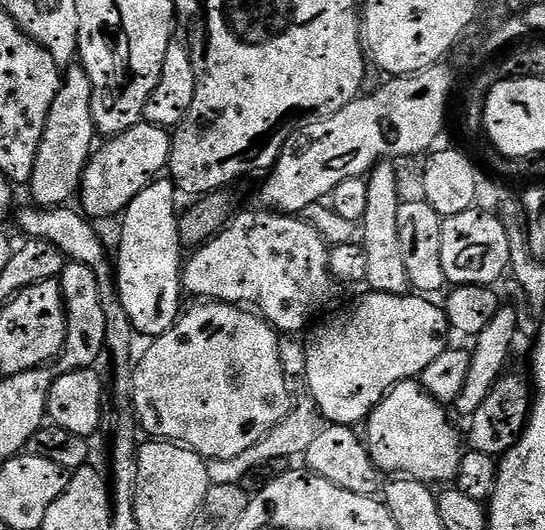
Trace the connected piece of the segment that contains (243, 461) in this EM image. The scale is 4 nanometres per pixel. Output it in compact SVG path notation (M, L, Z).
M292 379L289 385L294 396L291 411L264 438L257 440L257 444L253 444L253 448L245 448L245 452L241 452L241 456L233 456L229 460L211 460L207 462L207 471L212 486L217 484L239 484L241 476L245 476L245 472L257 468L257 464L265 464L265 460L281 460L282 458L294 460L298 454L299 457L306 455L309 444L313 444L313 440L317 440L317 436L321 436L325 419L317 408L316 401L313 400L306 383L303 383L300 379L299 381Z

